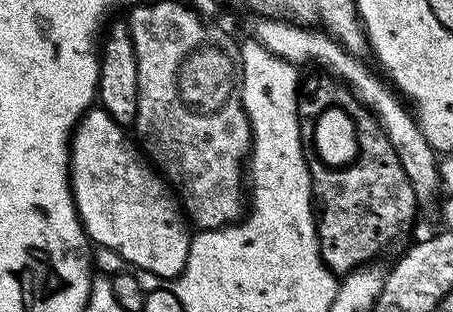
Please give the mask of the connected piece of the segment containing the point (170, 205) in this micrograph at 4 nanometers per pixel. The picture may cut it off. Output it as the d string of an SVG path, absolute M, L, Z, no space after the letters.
M100 106L91 107L79 120L70 141L74 204L82 227L95 245L102 244L98 246L115 252L127 265L135 264L130 266L159 276L159 281L170 282L188 262L192 232L175 189L143 155L139 145L126 137L126 132Z

